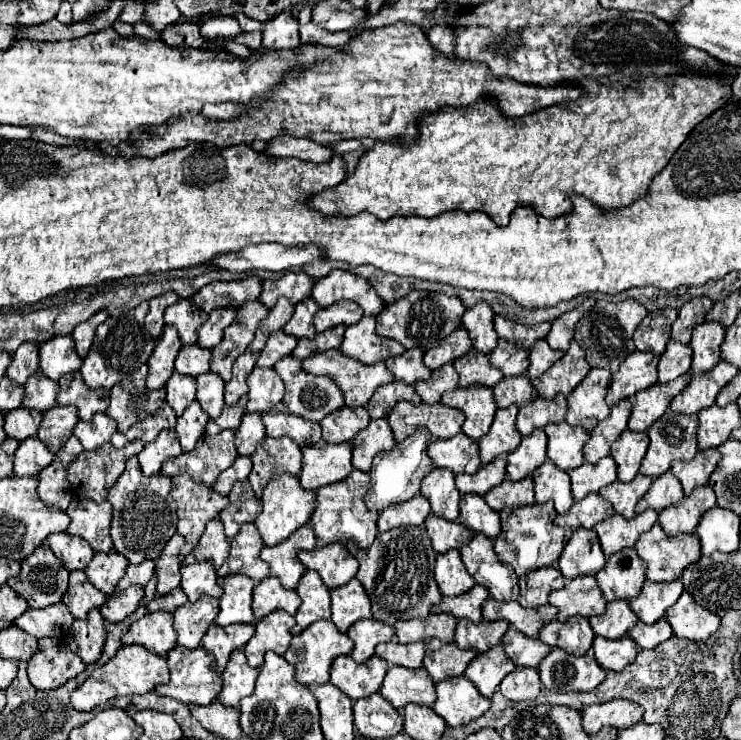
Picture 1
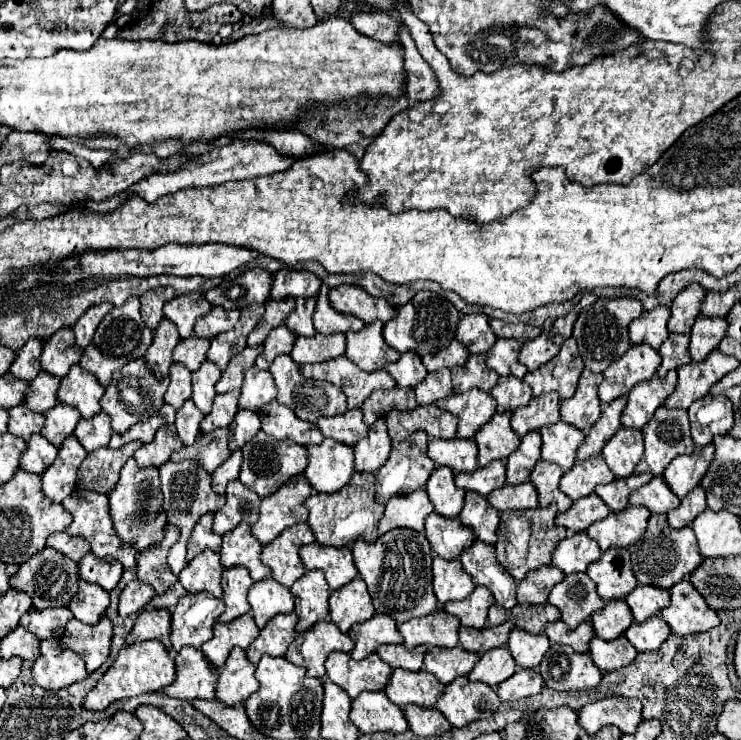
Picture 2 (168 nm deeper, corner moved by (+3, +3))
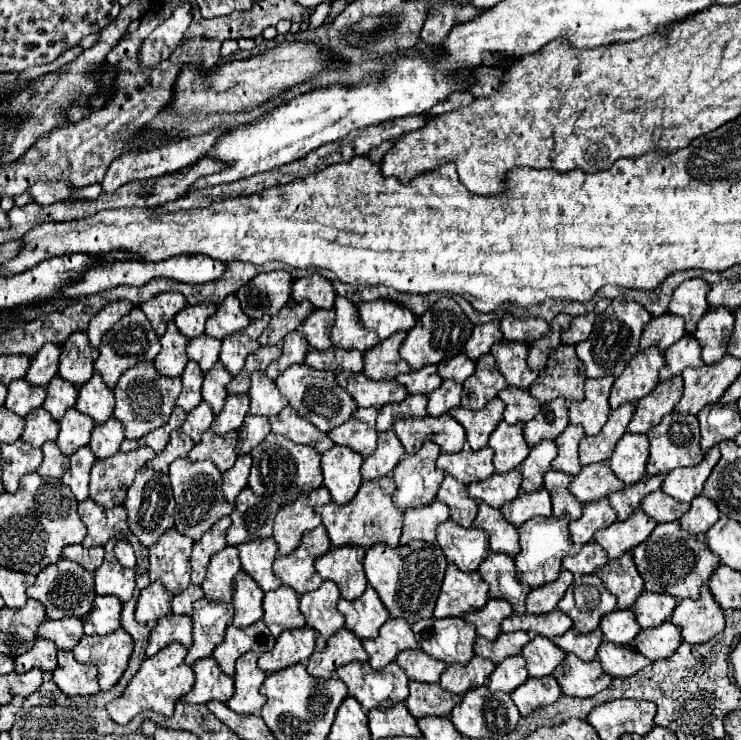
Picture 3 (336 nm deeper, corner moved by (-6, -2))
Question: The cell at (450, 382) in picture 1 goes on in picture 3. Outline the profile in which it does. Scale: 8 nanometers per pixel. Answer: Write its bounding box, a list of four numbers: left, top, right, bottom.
[428,379,462,417]

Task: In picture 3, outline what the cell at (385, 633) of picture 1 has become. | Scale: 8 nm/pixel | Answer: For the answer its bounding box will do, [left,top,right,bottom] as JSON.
[362,619,420,669]

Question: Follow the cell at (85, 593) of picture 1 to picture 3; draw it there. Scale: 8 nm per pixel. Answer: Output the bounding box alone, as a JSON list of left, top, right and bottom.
[82,595,122,635]

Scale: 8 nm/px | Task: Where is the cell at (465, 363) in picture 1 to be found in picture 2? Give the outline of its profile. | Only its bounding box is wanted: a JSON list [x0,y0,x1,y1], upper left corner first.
[451,354,499,394]

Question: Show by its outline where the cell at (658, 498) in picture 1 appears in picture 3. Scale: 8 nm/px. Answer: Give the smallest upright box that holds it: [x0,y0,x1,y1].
[640,489,688,523]

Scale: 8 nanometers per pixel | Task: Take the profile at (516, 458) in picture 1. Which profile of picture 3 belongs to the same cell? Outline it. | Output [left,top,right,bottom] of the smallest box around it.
[522,439,556,493]

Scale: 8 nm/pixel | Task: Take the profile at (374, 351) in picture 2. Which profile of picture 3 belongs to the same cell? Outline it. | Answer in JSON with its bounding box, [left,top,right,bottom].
[364,331,410,381]

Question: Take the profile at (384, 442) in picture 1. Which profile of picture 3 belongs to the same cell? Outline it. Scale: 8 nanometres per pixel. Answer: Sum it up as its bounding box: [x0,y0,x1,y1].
[362,429,404,481]

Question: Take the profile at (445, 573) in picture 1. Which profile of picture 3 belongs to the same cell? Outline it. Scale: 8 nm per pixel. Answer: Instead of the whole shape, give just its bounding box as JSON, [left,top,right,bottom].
[434,563,488,617]

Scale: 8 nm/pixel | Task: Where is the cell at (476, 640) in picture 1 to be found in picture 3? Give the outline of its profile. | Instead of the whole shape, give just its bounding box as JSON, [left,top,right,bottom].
[474,631,530,665]

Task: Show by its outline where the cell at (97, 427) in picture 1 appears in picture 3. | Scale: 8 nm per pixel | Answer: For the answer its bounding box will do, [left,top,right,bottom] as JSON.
[88,417,124,459]

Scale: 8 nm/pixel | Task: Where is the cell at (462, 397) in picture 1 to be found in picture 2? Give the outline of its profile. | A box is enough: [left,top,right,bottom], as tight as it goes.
[437,388,495,438]

